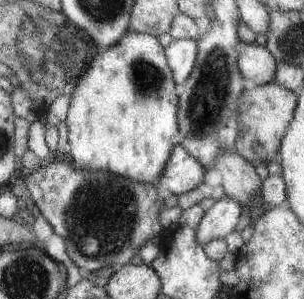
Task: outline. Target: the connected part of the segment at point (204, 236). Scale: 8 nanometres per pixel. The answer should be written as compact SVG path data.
M229 196L220 199L205 212L196 229L194 240L203 249L213 240L224 239L235 230L241 217L241 206Z

